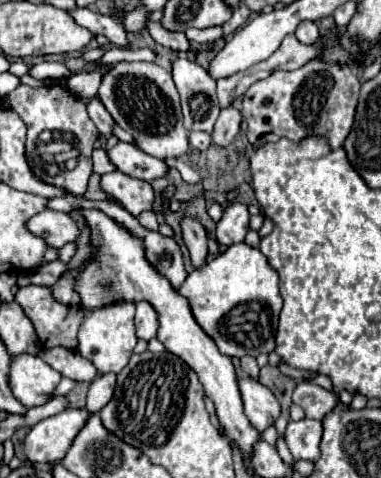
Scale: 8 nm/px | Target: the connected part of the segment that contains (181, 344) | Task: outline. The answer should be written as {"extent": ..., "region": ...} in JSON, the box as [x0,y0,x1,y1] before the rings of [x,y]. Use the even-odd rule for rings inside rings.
{"extent":[75,209,259,459],"region":[[[77,209],[91,231],[91,247],[95,249],[87,261],[83,261],[83,269],[75,275],[75,291],[81,297],[83,307],[105,307],[105,303],[117,303],[117,299],[125,299],[125,303],[147,301],[153,305],[159,317],[157,339],[165,345],[167,351],[181,357],[197,375],[205,389],[205,395],[215,403],[217,417],[223,427],[223,435],[233,439],[241,451],[243,459],[251,455],[253,443],[259,439],[259,433],[251,427],[249,419],[243,413],[241,391],[237,387],[235,367],[231,357],[221,355],[217,345],[201,327],[197,327],[197,319],[189,311],[189,301],[175,289],[169,279],[165,279],[145,257],[145,243],[141,237],[129,233],[115,219],[107,217],[99,209]]]}

